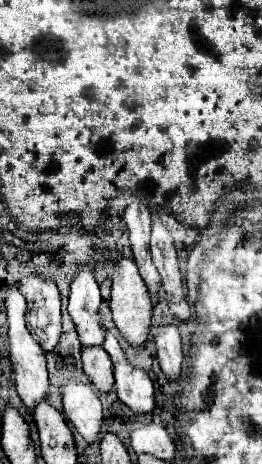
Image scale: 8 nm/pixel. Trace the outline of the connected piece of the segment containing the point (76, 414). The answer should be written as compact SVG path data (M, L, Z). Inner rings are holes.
M69 380L61 386L61 396L63 396L65 416L75 426L75 430L83 436L83 440L87 444L99 440L103 414L101 414L101 402L95 388L91 384Z

